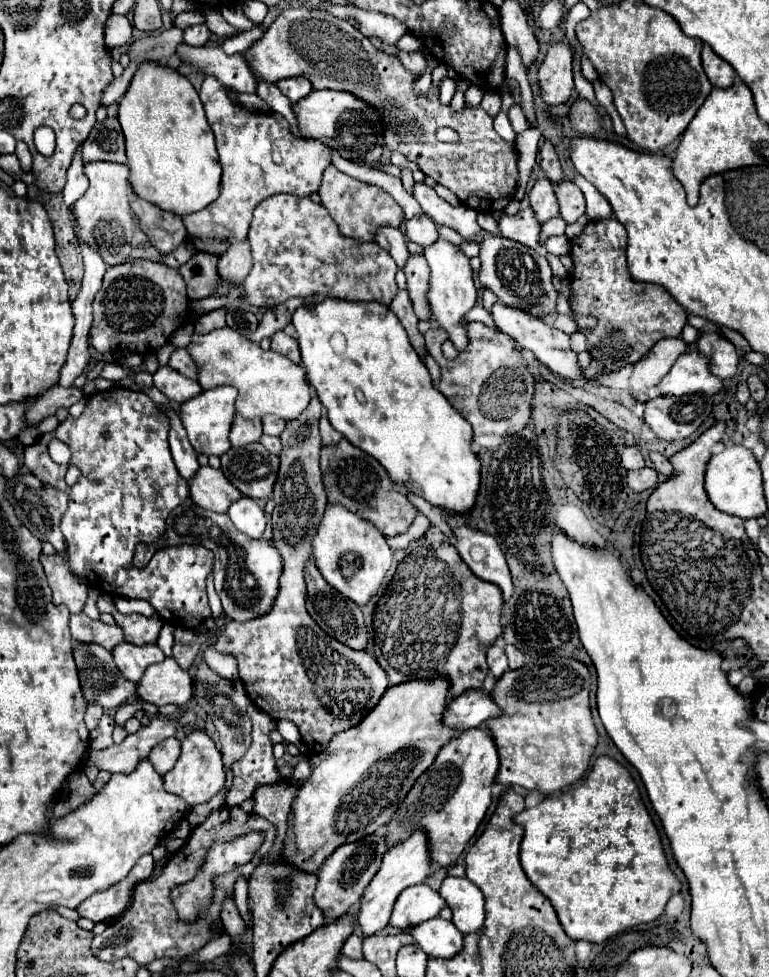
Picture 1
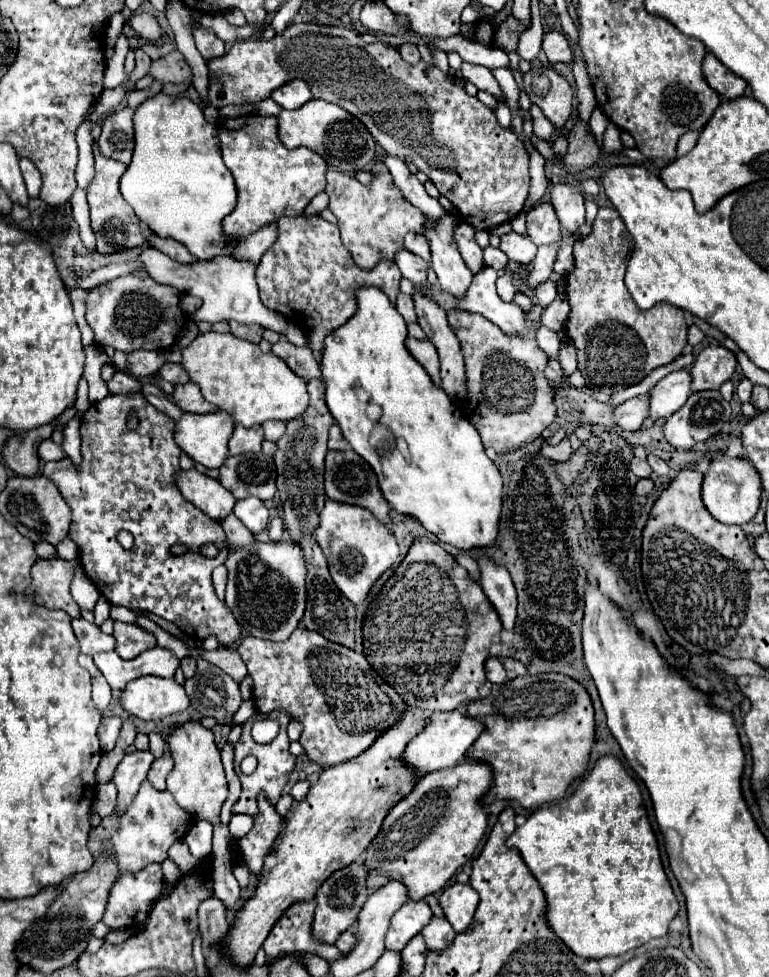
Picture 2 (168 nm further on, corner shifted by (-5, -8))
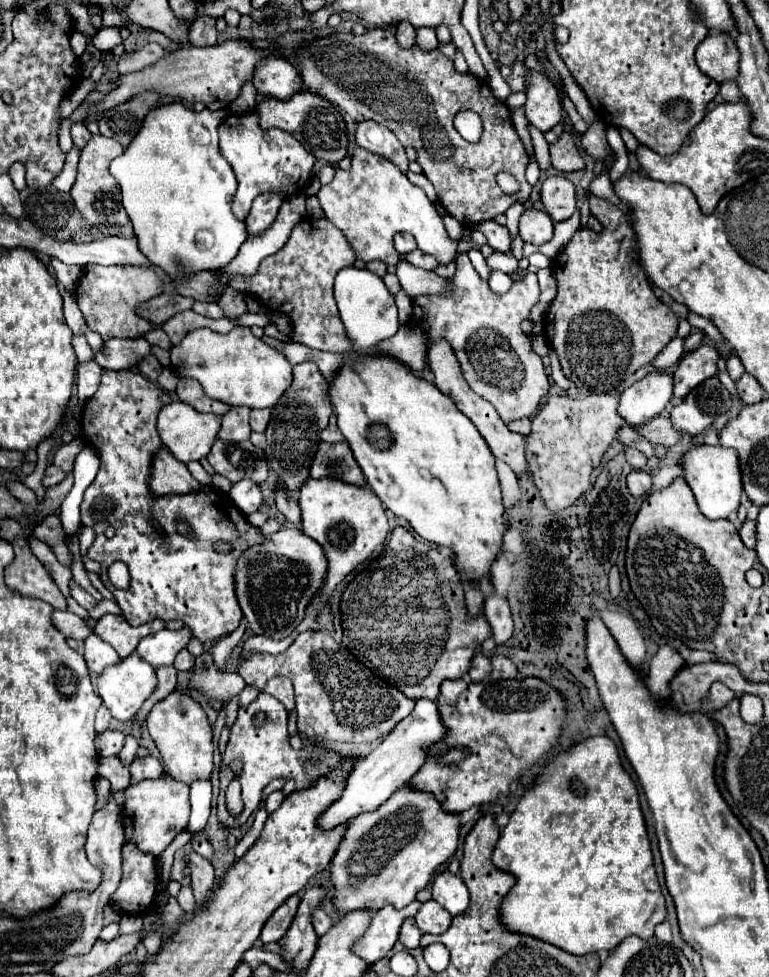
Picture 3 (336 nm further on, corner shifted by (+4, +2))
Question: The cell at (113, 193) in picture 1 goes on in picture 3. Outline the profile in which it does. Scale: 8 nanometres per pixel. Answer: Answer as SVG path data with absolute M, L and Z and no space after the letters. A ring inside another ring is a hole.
M94 114L92 118L88 116L84 120L86 128L92 132L92 140L82 148L80 152L80 164L78 164L78 178L76 178L76 184L72 186L70 190L70 196L74 198L74 204L76 208L80 210L80 214L84 216L84 220L92 226L96 224L128 224L130 218L122 206L122 198L120 198L120 188L118 184L114 182L114 178L110 176L108 172L108 164L120 156L124 150L122 146L118 146L118 142L110 140L110 138L104 138L102 134L98 134L98 116Z

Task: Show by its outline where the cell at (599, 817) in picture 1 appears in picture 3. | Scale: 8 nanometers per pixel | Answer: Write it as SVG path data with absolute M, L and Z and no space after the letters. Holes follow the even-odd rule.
M606 736L582 740L542 770L538 782L524 792L510 822L500 832L492 860L516 876L516 886L502 902L502 922L570 954L612 950L632 934L646 940L654 934L654 926L666 918L638 792L620 764L616 744Z

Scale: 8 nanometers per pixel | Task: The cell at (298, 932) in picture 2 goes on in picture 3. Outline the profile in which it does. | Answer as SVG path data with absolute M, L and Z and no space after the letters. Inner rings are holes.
M290 896L274 914L272 918L264 924L262 928L262 934L260 934L260 940L264 944L268 942L278 942L290 928L294 916L296 916L296 910L298 910L298 904L300 904L300 896Z

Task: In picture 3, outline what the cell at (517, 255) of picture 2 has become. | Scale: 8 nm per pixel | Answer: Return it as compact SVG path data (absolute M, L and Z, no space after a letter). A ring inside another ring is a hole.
M486 220L486 222L478 224L476 228L484 232L484 236L488 238L488 244L494 250L498 250L502 254L508 254L508 256L512 254L512 238L510 238L510 232L508 232L506 226L496 224L494 220Z

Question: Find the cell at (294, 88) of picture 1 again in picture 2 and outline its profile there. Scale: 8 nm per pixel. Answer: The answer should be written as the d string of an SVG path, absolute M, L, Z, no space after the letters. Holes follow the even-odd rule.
M291 80L283 86L279 86L271 98L285 110L297 110L301 108L305 102L311 100L311 90L303 80Z

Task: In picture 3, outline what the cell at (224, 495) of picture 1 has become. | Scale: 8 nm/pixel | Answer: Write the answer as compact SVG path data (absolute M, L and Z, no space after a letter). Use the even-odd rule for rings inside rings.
M166 448L158 450L152 462L152 494L192 494L204 486L190 474L184 462L180 462Z

